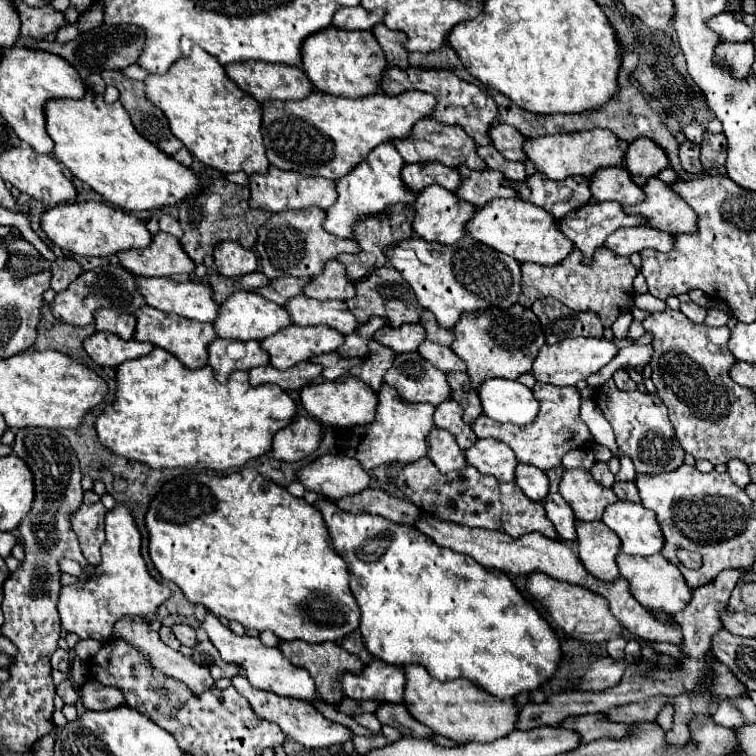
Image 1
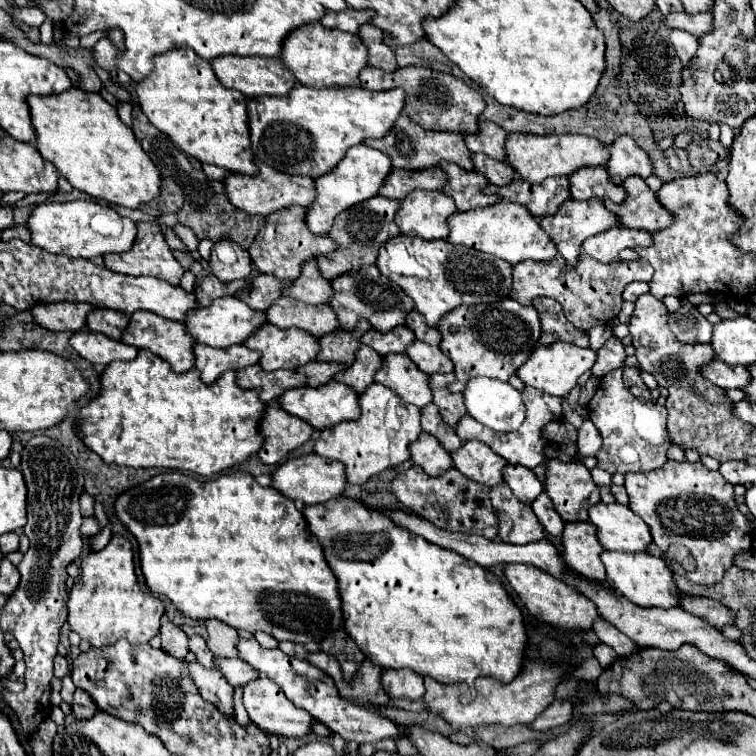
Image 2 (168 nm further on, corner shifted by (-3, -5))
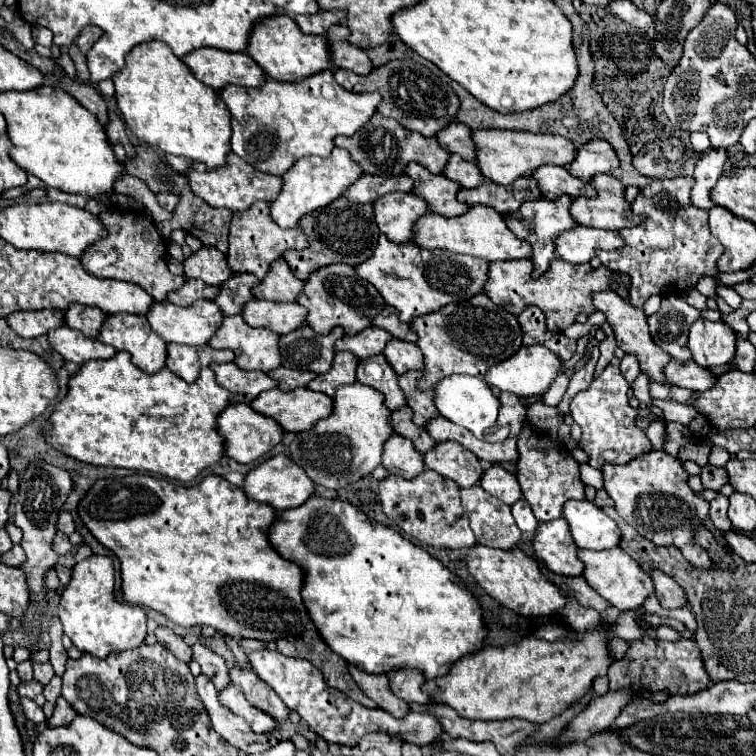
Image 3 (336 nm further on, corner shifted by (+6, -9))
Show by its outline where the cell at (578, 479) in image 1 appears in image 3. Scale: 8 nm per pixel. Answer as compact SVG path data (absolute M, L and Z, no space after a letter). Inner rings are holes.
M526 423L524 431L518 435L518 451L520 451L520 459L518 459L516 477L522 487L524 499L532 505L532 511L540 523L562 517L562 509L566 501L586 499L584 483L580 479L580 465L568 455L566 447L556 445L548 437L548 433Z

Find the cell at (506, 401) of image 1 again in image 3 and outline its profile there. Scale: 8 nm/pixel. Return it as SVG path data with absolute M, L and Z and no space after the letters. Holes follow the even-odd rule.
M470 375L444 377L436 387L436 405L438 405L438 411L442 417L446 417L446 419L454 421L456 425L462 425L464 429L472 431L478 439L496 443L496 441L504 441L508 437L506 427L498 427L496 431L490 431L496 425L498 409L502 403L492 393L492 389L486 385L486 381L480 377L470 377Z

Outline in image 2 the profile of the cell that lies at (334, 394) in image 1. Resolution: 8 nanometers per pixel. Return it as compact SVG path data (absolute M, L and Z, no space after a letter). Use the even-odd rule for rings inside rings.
M329 381L323 387L295 387L295 389L287 389L283 395L277 397L277 403L291 415L307 421L313 429L327 429L331 425L337 425L341 421L351 421L359 417L359 405L357 405L357 393L347 387L341 385L337 381Z

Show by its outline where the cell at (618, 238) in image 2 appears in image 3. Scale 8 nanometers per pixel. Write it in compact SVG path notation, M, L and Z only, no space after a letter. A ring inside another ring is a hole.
M578 225L570 233L562 233L556 241L556 255L570 263L588 263L598 249L616 251L624 245L618 231L602 231Z

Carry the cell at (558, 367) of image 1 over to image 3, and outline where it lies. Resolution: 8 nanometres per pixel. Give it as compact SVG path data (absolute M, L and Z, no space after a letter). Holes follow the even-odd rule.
M542 345L522 347L514 357L510 357L502 365L496 365L494 369L490 369L490 373L484 379L488 385L498 387L500 391L510 391L520 397L534 397L534 395L542 397L550 389L550 385L556 381L556 377L564 373L562 363L564 361L556 353L552 353L550 349L546 349Z

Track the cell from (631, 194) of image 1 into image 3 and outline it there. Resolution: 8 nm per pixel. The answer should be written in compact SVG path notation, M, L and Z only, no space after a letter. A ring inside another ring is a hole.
M544 165L532 177L538 181L538 185L542 189L542 195L550 201L554 201L562 195L570 195L572 199L576 199L576 197L594 197L596 195L596 191L590 183L580 181L578 177L568 173L566 167Z

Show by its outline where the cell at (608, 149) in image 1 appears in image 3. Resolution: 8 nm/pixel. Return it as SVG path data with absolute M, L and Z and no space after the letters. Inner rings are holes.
M482 129L474 131L474 141L478 145L478 167L484 177L498 185L512 185L520 177L532 175L542 165L562 165L568 167L578 149L570 139L562 135L538 135L530 131L500 131L500 129Z

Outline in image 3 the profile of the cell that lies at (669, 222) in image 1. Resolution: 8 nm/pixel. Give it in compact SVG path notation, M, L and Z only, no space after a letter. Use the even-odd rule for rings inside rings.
M598 175L592 181L598 195L594 199L578 197L572 201L570 213L580 225L620 231L626 227L634 227L644 221L632 213L630 203L624 195L624 185L612 175Z

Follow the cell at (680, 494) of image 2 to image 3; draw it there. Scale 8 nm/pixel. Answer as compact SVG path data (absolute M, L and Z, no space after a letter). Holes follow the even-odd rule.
M650 451L646 457L626 465L606 465L602 473L604 489L614 499L618 515L630 523L644 539L652 541L654 545L678 547L694 569L716 569L708 549L696 545L694 541L700 529L708 529L706 519L710 517L710 505L688 487L688 473L678 457L666 451Z

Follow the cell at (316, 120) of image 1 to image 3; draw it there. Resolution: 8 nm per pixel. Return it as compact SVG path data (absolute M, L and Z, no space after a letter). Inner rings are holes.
M322 71L308 81L278 83L268 79L262 89L222 89L218 93L232 113L232 151L254 169L284 175L298 159L308 155L328 157L338 135L354 135L378 111L380 93L352 93L342 89L332 71Z

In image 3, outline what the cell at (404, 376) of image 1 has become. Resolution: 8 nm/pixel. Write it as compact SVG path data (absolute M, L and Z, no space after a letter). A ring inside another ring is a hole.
M374 355L374 357L368 357L366 361L362 361L358 365L356 379L360 383L366 383L366 385L382 391L386 397L388 409L396 411L406 405L406 397L398 385L398 375L392 369L392 365L386 361L386 357Z

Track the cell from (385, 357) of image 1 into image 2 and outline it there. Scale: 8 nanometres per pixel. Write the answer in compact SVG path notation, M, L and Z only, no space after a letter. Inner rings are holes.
M361 345L355 353L355 361L353 365L349 365L337 381L349 385L353 391L363 393L371 383L373 383L373 375L381 365L381 357L371 349Z

